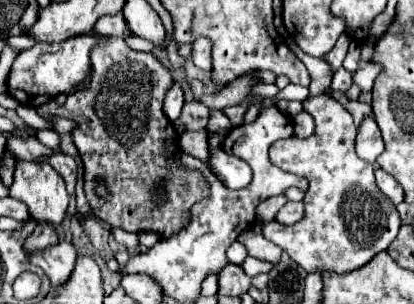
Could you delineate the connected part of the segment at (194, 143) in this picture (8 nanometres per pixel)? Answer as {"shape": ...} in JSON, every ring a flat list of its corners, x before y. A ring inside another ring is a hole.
{"shape":[[199,129,199,131,185,131,181,137,179,137,179,147,181,151,197,157,199,161,203,161,211,171,211,153,209,149,209,143,207,143,207,129]]}

